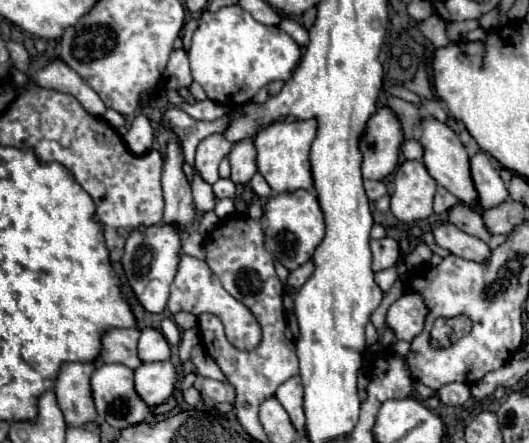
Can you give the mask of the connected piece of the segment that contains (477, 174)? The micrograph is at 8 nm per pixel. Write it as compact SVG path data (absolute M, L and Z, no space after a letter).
M482 151L476 153L470 159L470 165L472 165L472 179L478 189L478 199L482 209L490 209L508 199L508 189L502 177L498 175L498 171L492 167L486 153Z

